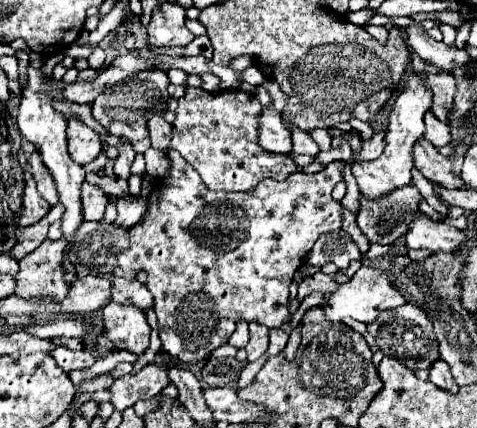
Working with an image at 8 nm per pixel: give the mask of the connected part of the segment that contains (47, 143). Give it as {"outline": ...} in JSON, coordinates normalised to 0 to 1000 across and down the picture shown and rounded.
{"outline":[[[69,154],[57,159],[57,173],[61,173],[61,196],[48,210],[48,234],[44,234],[40,266],[36,266],[36,294],[48,313],[48,322],[57,322],[61,332],[69,332],[78,341],[78,350],[90,364],[90,379],[99,383],[107,411],[115,416],[115,430],[119,430],[119,444],[124,444],[124,472],[136,481],[136,500],[128,509],[128,537],[132,537],[132,551],[140,551],[153,565],[161,533],[174,519],[166,449],[170,449],[170,430],[178,421],[178,397],[174,397],[174,388],[157,383],[145,369],[145,355],[140,355],[140,280],[124,262],[115,262],[111,248],[107,248],[107,234],[111,234],[107,192],[99,192],[90,182],[90,168],[73,164]]]}

